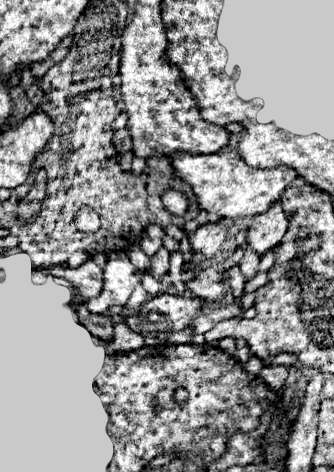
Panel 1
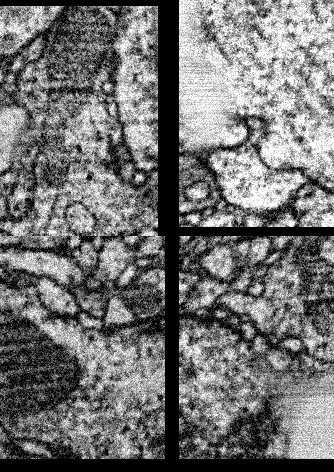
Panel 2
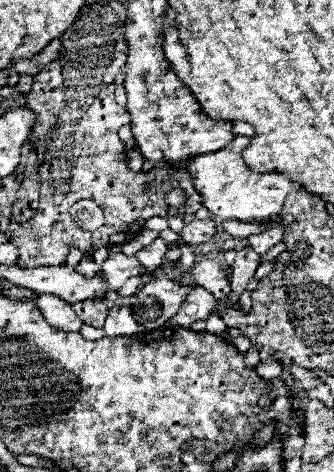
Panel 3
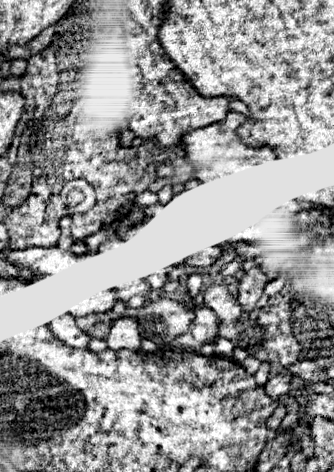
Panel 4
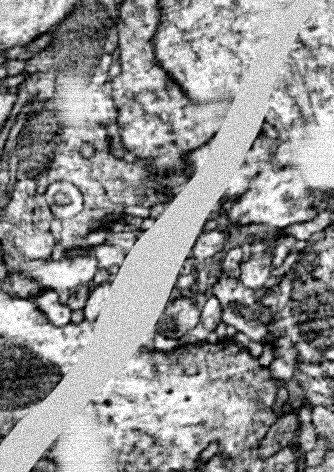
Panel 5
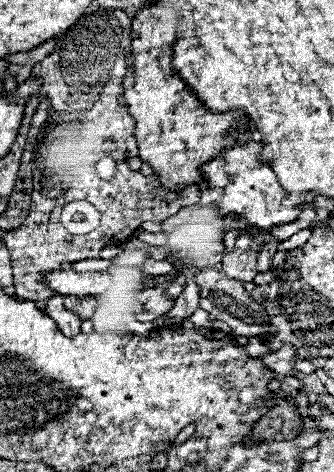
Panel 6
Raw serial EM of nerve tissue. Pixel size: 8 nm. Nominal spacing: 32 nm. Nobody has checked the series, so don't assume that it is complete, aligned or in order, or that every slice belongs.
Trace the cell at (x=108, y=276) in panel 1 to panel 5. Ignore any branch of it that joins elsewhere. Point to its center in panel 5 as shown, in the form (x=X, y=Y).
(x=107, y=256)

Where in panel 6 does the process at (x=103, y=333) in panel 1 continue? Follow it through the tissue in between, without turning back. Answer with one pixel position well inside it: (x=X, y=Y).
(x=85, y=308)

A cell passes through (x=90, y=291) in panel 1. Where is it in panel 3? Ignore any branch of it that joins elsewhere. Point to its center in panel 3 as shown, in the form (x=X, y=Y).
(x=88, y=268)

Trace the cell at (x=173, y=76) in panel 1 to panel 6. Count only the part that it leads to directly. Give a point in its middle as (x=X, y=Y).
(x=172, y=132)

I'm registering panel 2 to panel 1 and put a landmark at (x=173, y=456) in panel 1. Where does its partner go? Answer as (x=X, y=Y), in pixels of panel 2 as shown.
(x=185, y=433)

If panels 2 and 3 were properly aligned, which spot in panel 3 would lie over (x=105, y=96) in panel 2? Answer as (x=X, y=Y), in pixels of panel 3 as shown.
(x=115, y=89)

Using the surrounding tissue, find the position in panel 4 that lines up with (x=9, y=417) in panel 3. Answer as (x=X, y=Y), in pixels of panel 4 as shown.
(x=15, y=433)

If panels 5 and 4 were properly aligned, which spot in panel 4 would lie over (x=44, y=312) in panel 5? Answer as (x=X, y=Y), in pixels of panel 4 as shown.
(x=59, y=333)

